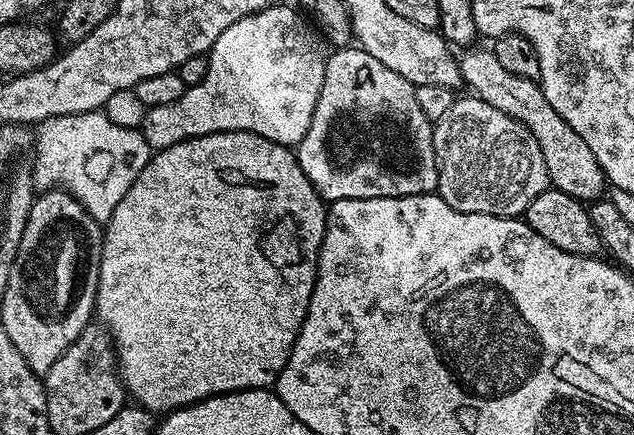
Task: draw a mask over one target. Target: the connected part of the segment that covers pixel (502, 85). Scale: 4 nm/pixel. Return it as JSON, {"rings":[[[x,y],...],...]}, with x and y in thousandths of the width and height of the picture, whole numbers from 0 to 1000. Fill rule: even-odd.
{"rings":[[[751,106],[748,113],[737,113],[732,126],[722,129],[724,161],[733,184],[735,198],[744,200],[754,225],[763,228],[778,251],[790,251],[803,269],[809,269],[817,283],[826,283],[834,306],[847,324],[853,343],[853,356],[860,361],[860,384],[868,428],[885,444],[897,444],[897,453],[915,462],[926,462],[934,455],[932,428],[938,421],[938,402],[945,393],[942,361],[897,297],[897,278],[866,241],[855,198],[842,182],[815,177],[815,168],[803,168],[784,140],[779,115]]]}

